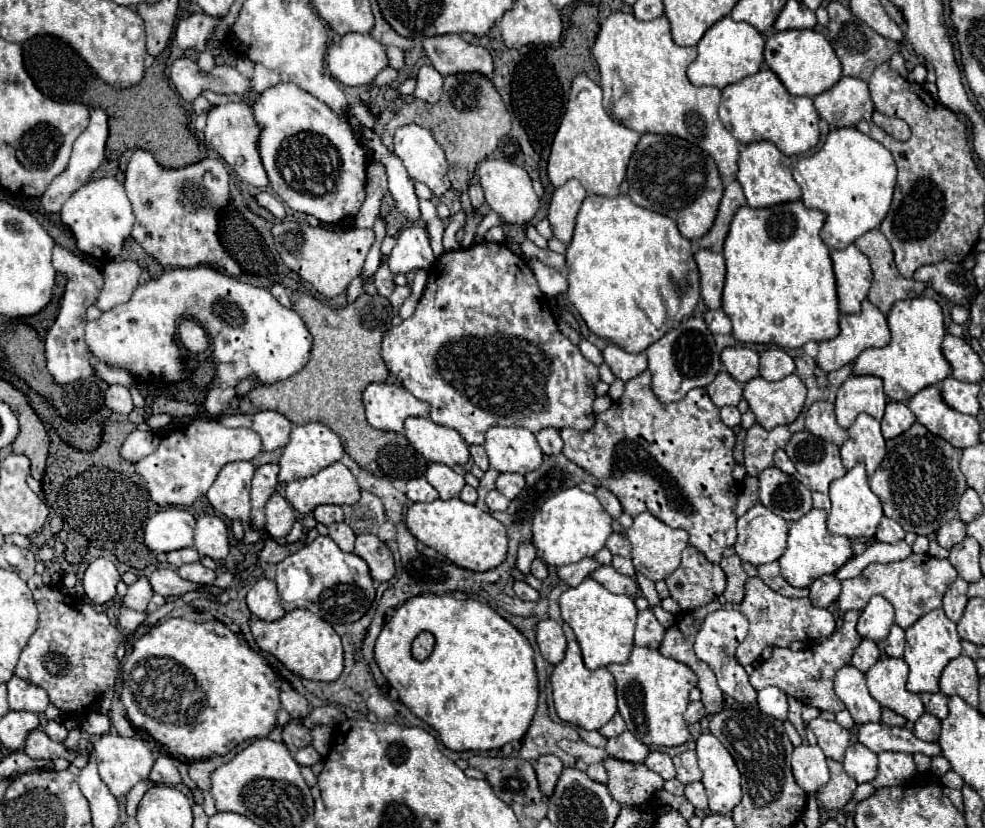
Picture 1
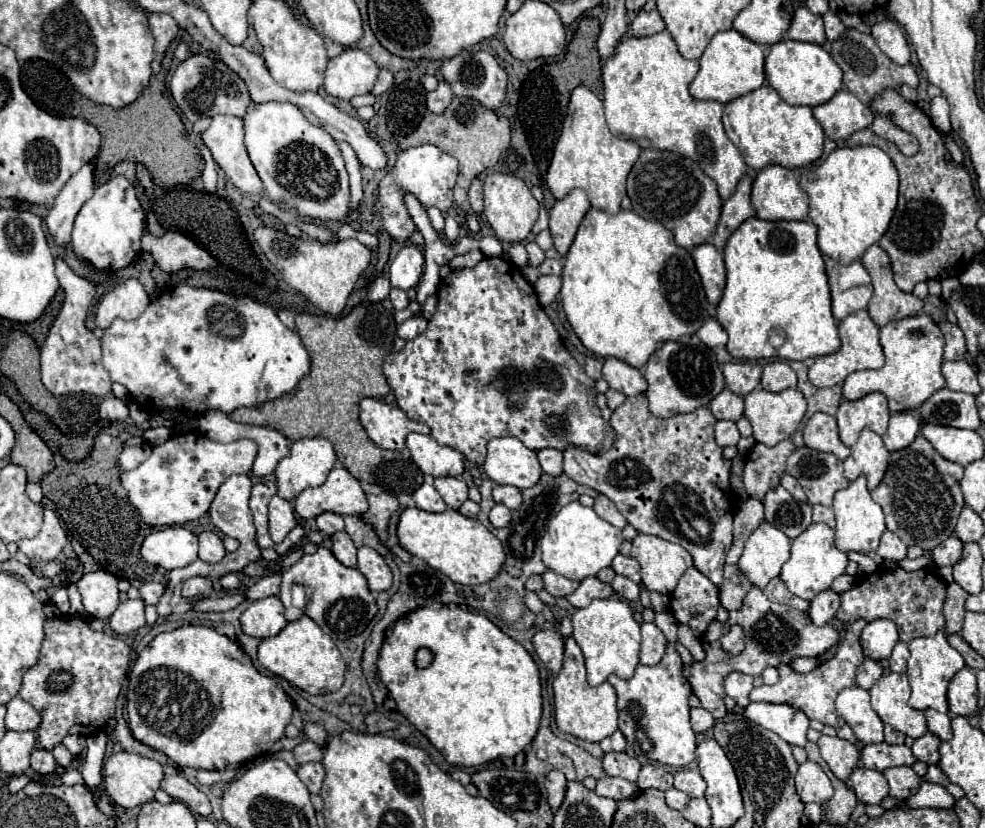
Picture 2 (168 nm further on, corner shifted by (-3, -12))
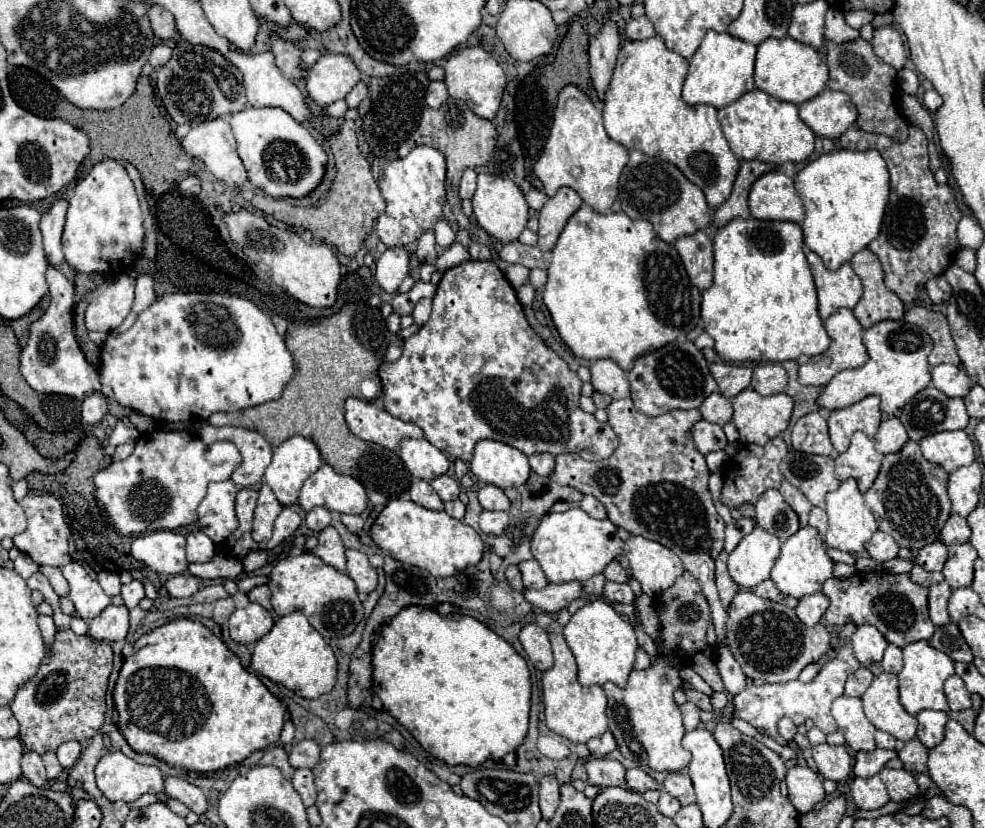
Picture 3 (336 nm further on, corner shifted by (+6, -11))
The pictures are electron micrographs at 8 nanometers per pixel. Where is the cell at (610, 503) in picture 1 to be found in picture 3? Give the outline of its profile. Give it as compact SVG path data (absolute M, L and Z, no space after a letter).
M585 495L583 501L579 503L579 507L581 507L587 515L591 515L591 517L595 517L595 519L605 519L605 517L607 517L605 507L603 507L593 495Z

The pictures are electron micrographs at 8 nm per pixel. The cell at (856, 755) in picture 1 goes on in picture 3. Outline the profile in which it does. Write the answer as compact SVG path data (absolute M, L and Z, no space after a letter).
M873 775L873 777L867 777L867 779L855 777L853 783L851 783L851 795L853 795L855 805L863 811L881 809L883 805L889 803L887 787L879 779L879 775Z

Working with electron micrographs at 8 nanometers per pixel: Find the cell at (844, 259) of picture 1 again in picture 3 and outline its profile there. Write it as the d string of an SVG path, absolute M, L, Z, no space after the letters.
M805 247L807 261L811 265L811 273L817 285L817 299L819 299L819 315L825 321L831 313L835 313L841 307L853 309L857 301L861 299L861 279L855 275L849 263L841 265L837 271L829 271L821 257L815 255Z

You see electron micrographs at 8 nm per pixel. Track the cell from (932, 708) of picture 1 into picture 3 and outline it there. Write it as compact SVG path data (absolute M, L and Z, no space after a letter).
M921 711L917 715L919 727L917 727L917 739L927 747L933 749L943 741L945 733L945 723L947 723L947 713L943 711Z

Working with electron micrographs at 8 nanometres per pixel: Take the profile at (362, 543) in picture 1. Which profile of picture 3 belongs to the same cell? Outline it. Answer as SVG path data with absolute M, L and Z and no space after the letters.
M347 549L347 575L355 581L361 595L367 595L377 587L377 571L369 565L367 555L361 551Z

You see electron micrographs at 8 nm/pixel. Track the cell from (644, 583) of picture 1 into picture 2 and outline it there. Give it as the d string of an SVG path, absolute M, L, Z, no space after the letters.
M618 554L618 556L612 560L612 570L614 570L616 574L622 574L622 576L634 580L636 584L642 584L642 580L640 580L640 564L638 564L634 558L630 558L630 556Z

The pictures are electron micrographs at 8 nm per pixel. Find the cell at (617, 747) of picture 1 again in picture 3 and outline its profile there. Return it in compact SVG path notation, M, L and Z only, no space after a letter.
M589 759L585 763L587 781L597 787L625 785L625 767L613 759Z

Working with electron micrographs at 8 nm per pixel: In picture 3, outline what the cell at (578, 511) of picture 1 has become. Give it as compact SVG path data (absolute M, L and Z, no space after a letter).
M571 507L565 513L547 513L531 539L531 553L539 561L549 583L587 581L603 573L617 557L623 557L623 541L617 537L617 527L609 519L593 519L583 509Z

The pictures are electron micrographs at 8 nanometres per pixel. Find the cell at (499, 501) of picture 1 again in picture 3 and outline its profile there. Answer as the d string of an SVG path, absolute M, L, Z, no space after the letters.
M483 511L479 527L485 535L505 535L509 525L509 515L505 511Z

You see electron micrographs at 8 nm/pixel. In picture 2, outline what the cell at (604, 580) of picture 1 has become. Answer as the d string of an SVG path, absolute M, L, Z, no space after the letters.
M596 576L584 578L582 584L578 586L576 592L572 592L570 596L566 596L566 600L574 606L574 608L584 608L588 606L594 598L610 598L614 596L614 590L610 584L600 582Z

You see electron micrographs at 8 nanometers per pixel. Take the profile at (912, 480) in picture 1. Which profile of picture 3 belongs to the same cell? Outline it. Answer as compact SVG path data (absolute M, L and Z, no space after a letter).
M907 441L899 453L885 455L875 483L865 493L865 505L875 515L879 531L889 533L899 547L919 551L923 545L937 541L941 527L951 515L947 479L949 475L943 467L923 457L919 443Z

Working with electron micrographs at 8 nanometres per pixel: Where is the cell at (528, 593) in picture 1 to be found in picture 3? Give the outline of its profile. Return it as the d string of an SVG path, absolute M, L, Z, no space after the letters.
M537 613L537 625L543 627L549 635L549 641L553 645L553 657L555 663L551 669L547 669L543 673L543 703L545 703L545 723L547 727L573 741L573 743L587 743L593 737L599 737L607 731L607 697L601 685L591 685L591 687L583 687L577 681L577 665L575 665L575 657L569 651L565 637L563 637L563 627L547 613Z

